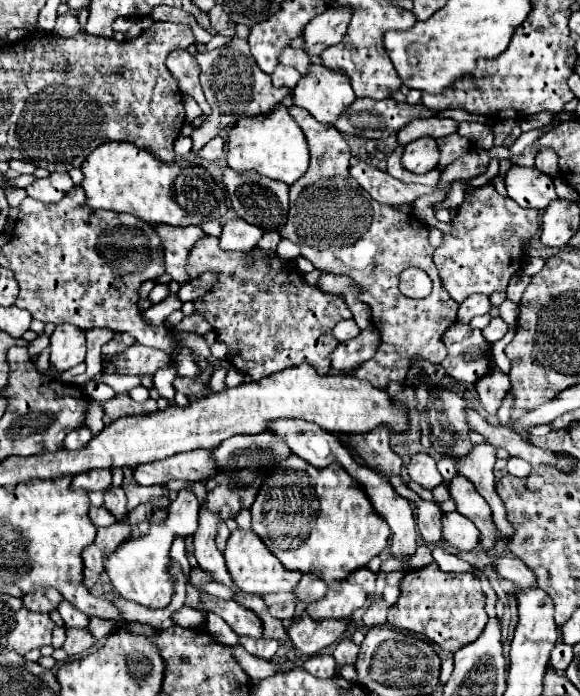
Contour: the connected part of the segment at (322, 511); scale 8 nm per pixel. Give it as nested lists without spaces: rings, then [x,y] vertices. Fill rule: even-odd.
[[[291,455],[285,461],[279,461],[275,467],[267,471],[267,479],[263,481],[253,505],[253,531],[261,537],[261,541],[269,547],[269,551],[291,571],[313,573],[321,577],[329,587],[339,589],[341,581],[359,567],[365,567],[375,555],[379,555],[389,541],[389,525],[373,513],[373,505],[369,505],[369,497],[365,491],[341,465],[333,463],[323,469],[317,469],[303,461],[297,455]]]

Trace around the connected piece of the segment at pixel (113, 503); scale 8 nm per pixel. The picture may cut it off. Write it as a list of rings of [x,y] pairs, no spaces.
[[[121,487],[105,493],[105,507],[117,517],[117,521],[125,521],[125,517],[127,517],[125,505],[127,505],[127,497],[125,497],[125,491]]]

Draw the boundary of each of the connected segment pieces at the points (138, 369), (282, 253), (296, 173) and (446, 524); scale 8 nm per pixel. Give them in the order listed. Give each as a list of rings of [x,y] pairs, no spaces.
[[[139,343],[117,355],[117,373],[119,375],[153,375],[157,369],[169,365],[169,357],[159,349],[149,349]]]
[[[282,238],[277,246],[277,254],[280,259],[291,260],[301,255],[300,247],[288,239]]]
[[[279,105],[269,117],[245,117],[239,119],[235,127],[229,129],[229,141],[227,149],[227,165],[235,169],[237,173],[257,171],[269,179],[283,181],[287,185],[293,185],[297,179],[305,175],[305,169],[309,167],[309,149],[307,141],[299,129],[299,125],[289,115],[287,107]]]
[[[457,511],[443,515],[443,535],[445,539],[441,541],[441,545],[455,547],[459,551],[475,551],[479,543],[477,527]]]

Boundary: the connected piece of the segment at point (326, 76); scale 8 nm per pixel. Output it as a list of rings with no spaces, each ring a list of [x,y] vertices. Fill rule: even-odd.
[[[311,65],[293,89],[295,105],[307,109],[321,123],[335,123],[355,99],[349,77],[325,65]]]

